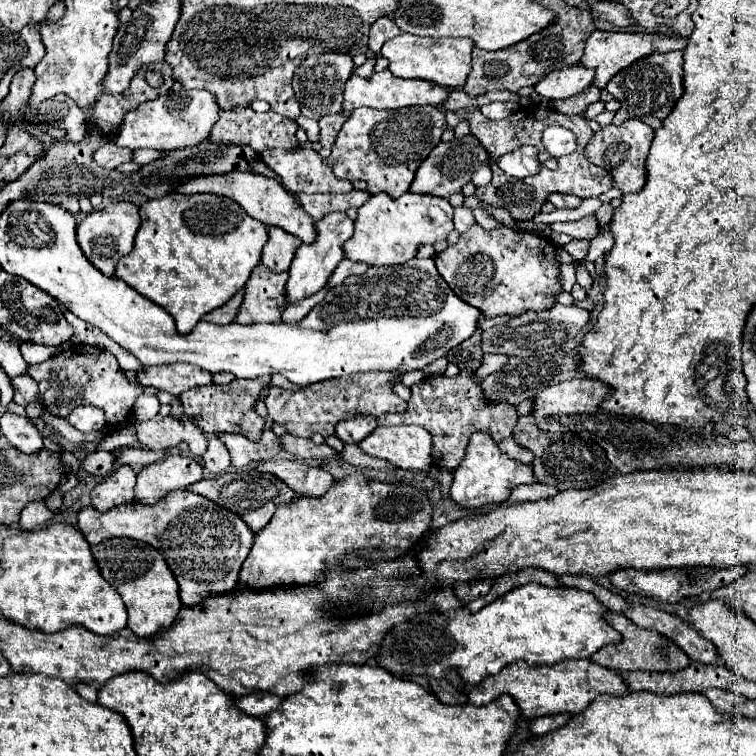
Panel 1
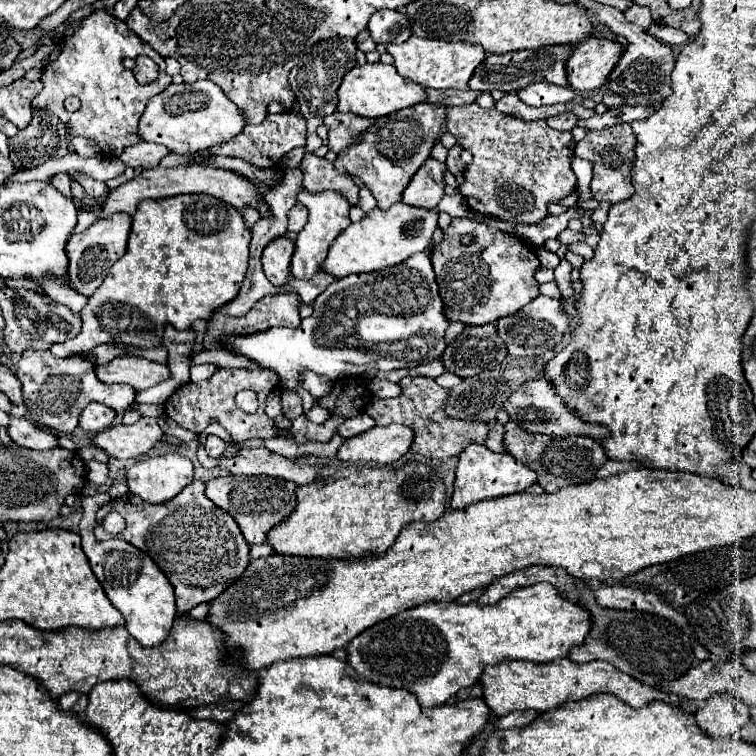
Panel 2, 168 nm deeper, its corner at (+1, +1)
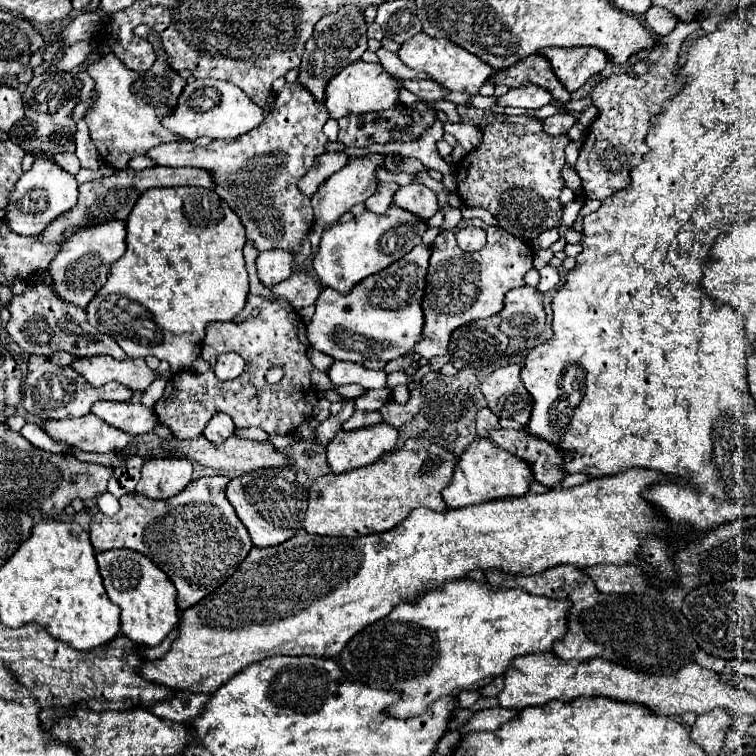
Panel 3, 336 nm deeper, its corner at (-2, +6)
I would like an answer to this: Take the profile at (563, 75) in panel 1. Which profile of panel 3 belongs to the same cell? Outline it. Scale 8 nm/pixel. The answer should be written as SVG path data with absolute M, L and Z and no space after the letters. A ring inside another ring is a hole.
M527 84L527 86L521 86L521 88L511 88L505 96L497 98L497 102L501 106L521 106L521 108L533 110L533 108L541 108L545 104L551 104L553 96L549 94L547 88Z

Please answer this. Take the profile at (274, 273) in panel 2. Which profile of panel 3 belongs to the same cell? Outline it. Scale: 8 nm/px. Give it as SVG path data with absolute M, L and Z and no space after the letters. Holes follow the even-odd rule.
M265 250L257 256L257 272L263 286L273 286L291 276L293 256L287 250Z

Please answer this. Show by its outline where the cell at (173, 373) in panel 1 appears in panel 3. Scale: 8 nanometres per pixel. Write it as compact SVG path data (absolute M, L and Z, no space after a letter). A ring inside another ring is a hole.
M91 356L73 362L73 366L91 382L93 386L103 386L111 380L121 382L123 386L131 388L133 392L143 392L149 384L157 378L169 378L171 374L159 374L157 370L149 368L143 358L125 358L115 360L113 356Z

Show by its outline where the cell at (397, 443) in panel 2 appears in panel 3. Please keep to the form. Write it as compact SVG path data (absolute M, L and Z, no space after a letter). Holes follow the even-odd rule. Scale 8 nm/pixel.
M385 422L353 432L339 430L327 446L327 462L333 472L347 472L367 466L397 446L397 428Z

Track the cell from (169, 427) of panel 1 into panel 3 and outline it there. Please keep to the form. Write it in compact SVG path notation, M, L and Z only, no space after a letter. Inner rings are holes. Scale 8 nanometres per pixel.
M93 414L73 420L45 420L43 430L47 430L47 434L51 434L51 438L57 438L59 442L67 442L69 446L89 452L125 450L137 438L135 434L109 426Z

